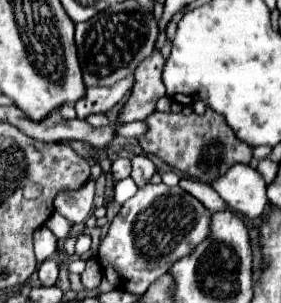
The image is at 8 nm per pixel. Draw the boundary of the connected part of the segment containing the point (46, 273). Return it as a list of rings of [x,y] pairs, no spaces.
[[[46,259],[46,261],[40,265],[40,269],[38,269],[38,279],[40,279],[40,283],[42,283],[44,287],[54,285],[56,279],[58,279],[58,265],[56,265],[52,259]]]

